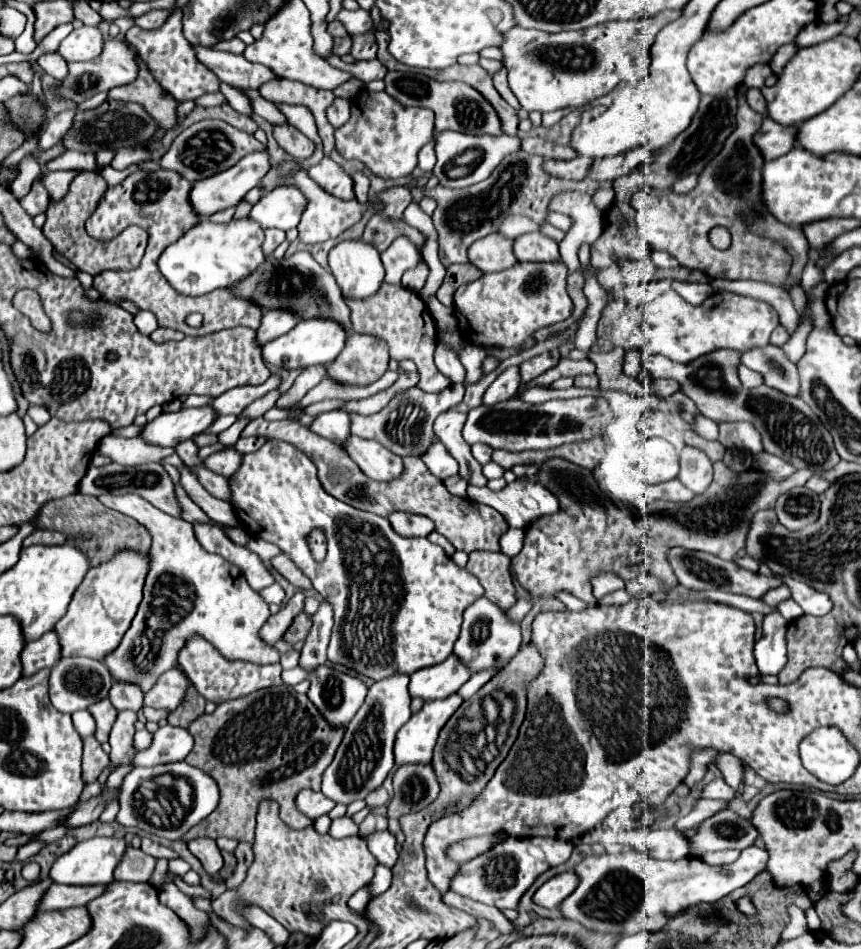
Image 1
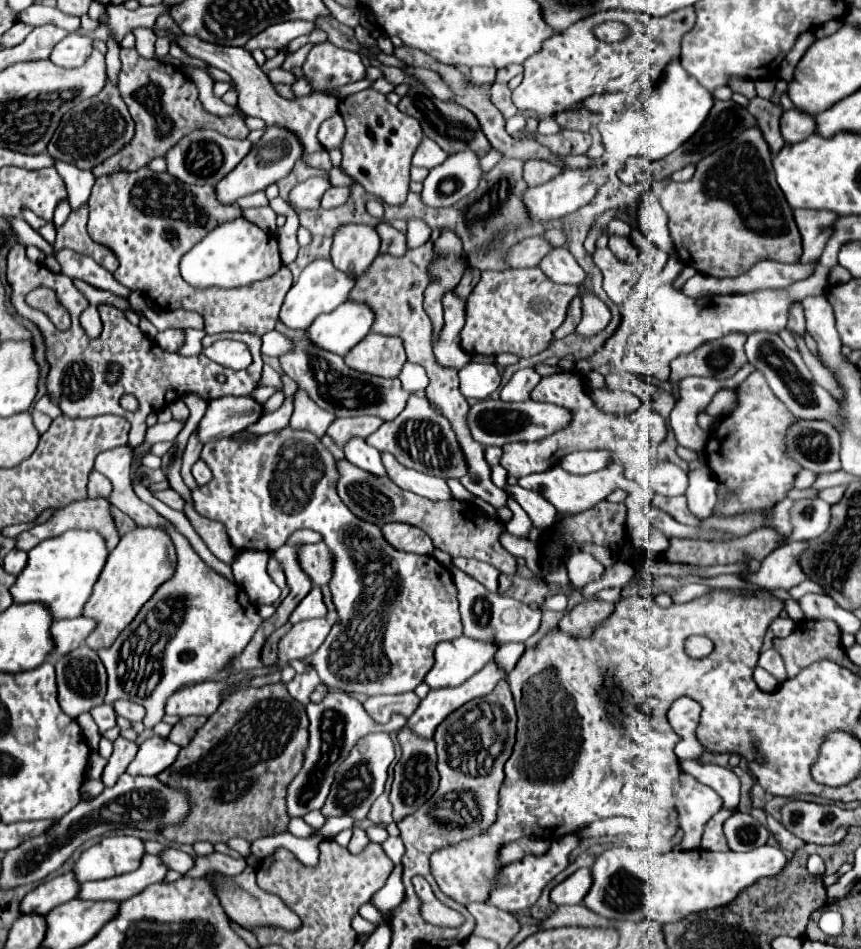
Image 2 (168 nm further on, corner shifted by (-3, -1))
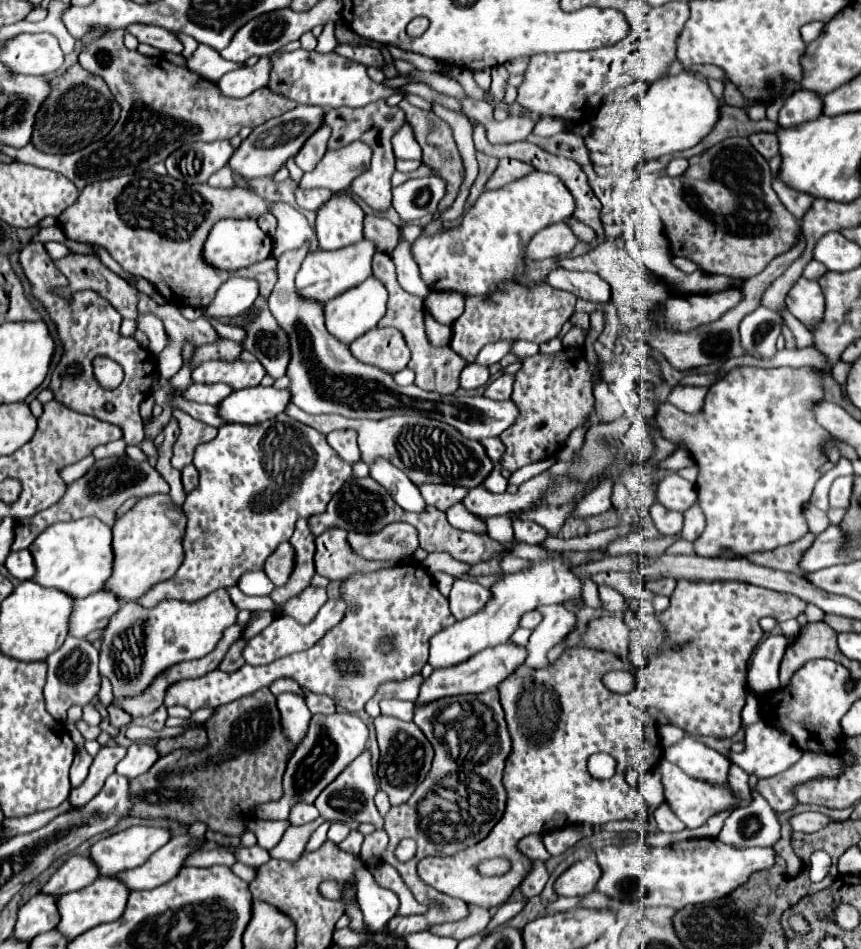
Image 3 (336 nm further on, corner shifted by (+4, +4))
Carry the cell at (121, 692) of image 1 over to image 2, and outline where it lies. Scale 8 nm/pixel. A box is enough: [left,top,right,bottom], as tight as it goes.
[113,700,145,722]

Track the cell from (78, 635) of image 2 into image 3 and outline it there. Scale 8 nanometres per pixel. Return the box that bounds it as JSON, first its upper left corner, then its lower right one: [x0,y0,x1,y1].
[68,591,120,637]

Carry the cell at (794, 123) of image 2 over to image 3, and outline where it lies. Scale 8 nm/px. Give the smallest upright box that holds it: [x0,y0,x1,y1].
[778,89,820,127]

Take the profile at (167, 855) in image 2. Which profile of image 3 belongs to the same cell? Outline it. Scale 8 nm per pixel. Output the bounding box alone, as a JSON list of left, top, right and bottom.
[184,851,236,867]

